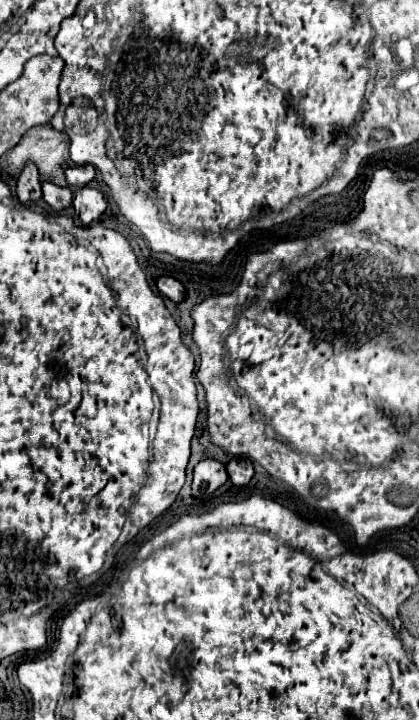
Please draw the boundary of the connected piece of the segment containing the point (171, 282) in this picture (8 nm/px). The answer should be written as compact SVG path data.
M164 275L164 277L160 277L158 279L158 289L160 289L160 293L162 295L166 295L170 301L174 301L174 303L182 303L184 301L184 297L186 297L186 291L184 291L184 285L180 283L180 281L176 281L174 277L168 277L168 275Z

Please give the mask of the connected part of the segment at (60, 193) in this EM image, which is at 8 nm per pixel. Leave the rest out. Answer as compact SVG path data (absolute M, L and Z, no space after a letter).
M42 183L42 199L54 211L64 211L72 205L72 191L68 187L58 187L54 183Z

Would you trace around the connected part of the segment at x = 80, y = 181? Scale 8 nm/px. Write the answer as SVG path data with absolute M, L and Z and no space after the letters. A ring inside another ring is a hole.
M82 165L82 167L70 167L66 169L66 181L72 187L84 187L94 179L96 171L92 165Z

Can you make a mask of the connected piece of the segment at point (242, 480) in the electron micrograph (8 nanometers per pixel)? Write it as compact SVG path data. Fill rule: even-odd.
M244 457L230 459L228 465L226 465L226 469L228 469L230 481L232 481L234 485L238 485L238 487L246 485L246 483L252 479L252 475L254 475L252 461L250 461L250 459L244 459Z

